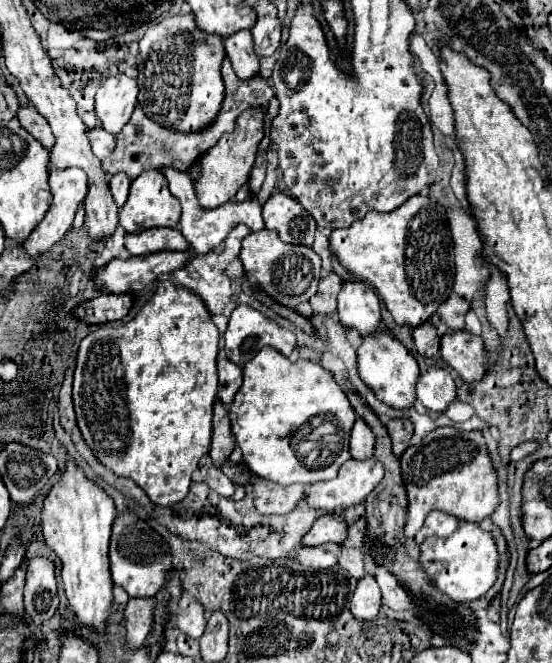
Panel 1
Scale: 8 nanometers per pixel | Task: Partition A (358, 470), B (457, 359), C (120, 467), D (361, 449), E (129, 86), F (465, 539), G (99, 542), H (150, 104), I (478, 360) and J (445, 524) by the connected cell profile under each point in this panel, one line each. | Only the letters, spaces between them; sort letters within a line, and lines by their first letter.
A
B I
C
D
E
F
G
H
J

